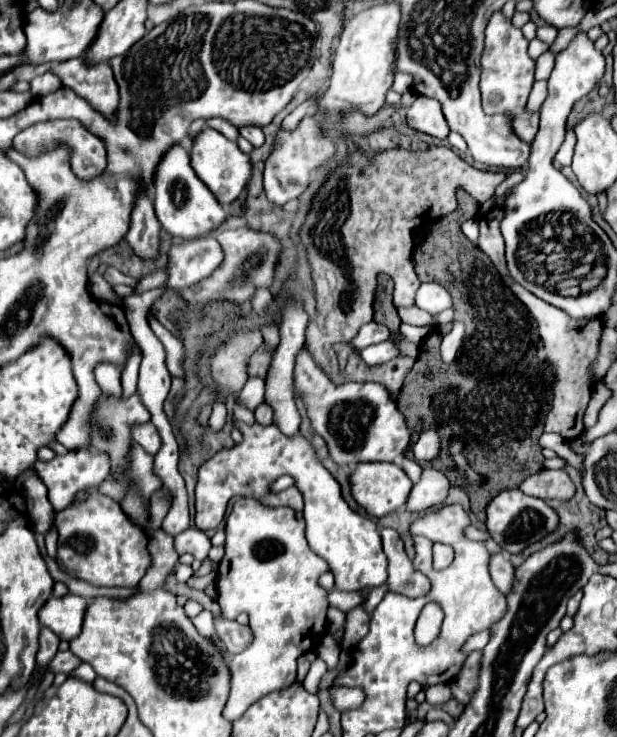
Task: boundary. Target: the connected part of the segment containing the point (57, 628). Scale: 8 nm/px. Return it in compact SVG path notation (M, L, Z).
M68 593L64 597L50 597L46 605L40 609L38 617L40 623L52 629L60 639L72 641L80 631L84 623L88 601L80 595Z

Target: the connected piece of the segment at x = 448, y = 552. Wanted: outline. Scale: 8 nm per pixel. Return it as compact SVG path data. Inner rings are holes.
M434 543L434 567L436 569L444 569L446 565L450 565L452 559L454 559L454 551L450 545Z

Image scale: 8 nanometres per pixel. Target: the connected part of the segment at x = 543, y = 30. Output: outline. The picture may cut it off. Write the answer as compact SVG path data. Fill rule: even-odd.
M540 25L540 27L538 27L538 39L540 39L540 41L552 45L552 43L556 41L556 37L558 37L558 31L556 31L552 25Z

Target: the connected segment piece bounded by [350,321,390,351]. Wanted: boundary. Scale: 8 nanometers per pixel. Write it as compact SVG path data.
M370 321L366 325L360 327L360 331L354 335L354 339L350 341L350 345L354 349L362 349L362 347L368 347L368 345L374 345L378 341L386 341L390 337L390 331L386 325L382 323L376 323L376 321Z

